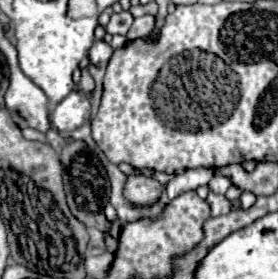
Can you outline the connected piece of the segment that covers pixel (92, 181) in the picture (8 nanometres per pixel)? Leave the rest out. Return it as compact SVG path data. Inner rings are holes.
M72 141L68 143L62 153L60 153L60 161L62 161L62 177L64 177L64 191L68 197L68 207L72 211L72 215L82 221L88 227L96 227L100 231L106 233L106 245L108 251L114 253L118 247L116 239L110 239L108 229L110 229L110 221L104 217L104 205L110 199L110 181L106 175L104 165L98 161L98 157L92 153L92 149L84 143L84 141Z

